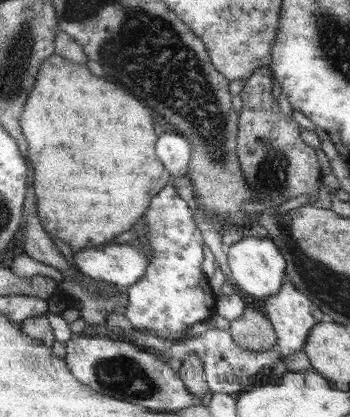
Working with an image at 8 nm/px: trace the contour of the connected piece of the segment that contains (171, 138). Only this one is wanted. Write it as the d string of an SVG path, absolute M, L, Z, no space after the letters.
M177 131L164 132L157 141L157 154L171 175L186 175L191 160L191 144L185 136Z

